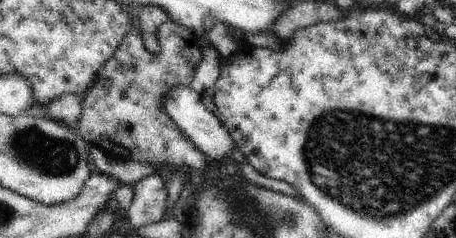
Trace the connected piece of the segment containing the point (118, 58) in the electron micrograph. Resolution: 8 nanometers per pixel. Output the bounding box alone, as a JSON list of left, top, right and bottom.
[76,22,210,175]

